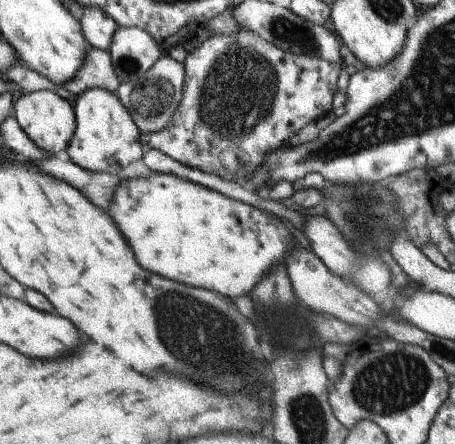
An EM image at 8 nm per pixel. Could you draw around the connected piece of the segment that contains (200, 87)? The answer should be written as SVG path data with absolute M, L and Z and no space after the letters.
M239 28L237 34L230 35L213 35L206 40L203 40L199 47L196 47L192 53L185 56L184 60L184 78L182 87L182 96L179 105L171 115L169 123L158 132L147 132L140 134L140 144L144 149L157 150L165 154L168 158L175 160L181 165L198 169L203 173L215 174L221 179L230 182L241 183L243 179L249 180L252 174L264 163L264 158L279 150L281 145L285 145L291 140L293 136L308 123L315 121L317 118L329 113L331 109L331 99L333 94L337 91L337 77L341 71L341 65L336 63L329 63L327 60L316 58L309 54L292 54L291 52L282 50L280 47L273 46L261 39L257 34Z

